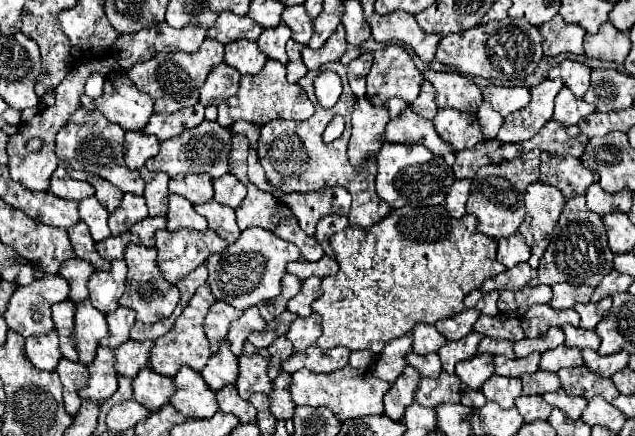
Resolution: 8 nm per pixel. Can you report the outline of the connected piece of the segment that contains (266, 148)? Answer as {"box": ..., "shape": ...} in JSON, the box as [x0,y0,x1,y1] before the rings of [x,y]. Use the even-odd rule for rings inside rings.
{"box":[258,61,390,227],"shape":[[[338,61],[334,63],[324,63],[322,69],[318,69],[316,73],[314,71],[308,71],[300,81],[298,85],[306,91],[306,95],[310,97],[310,101],[314,103],[316,107],[316,113],[308,119],[308,121],[284,121],[284,119],[274,119],[270,123],[266,123],[262,127],[262,133],[260,133],[260,141],[258,141],[258,159],[264,167],[264,173],[266,173],[266,179],[270,181],[272,187],[276,187],[278,191],[282,193],[300,193],[300,191],[320,191],[322,187],[344,187],[350,191],[352,195],[352,209],[348,213],[348,219],[350,219],[350,225],[360,225],[360,227],[372,227],[374,223],[378,223],[380,219],[384,219],[388,213],[390,213],[390,205],[386,205],[384,201],[378,199],[376,195],[376,189],[374,189],[374,175],[376,175],[376,165],[374,161],[368,163],[368,167],[360,173],[356,171],[350,163],[348,163],[348,157],[346,157],[346,145],[348,145],[348,139],[350,139],[350,115],[352,115],[352,109],[354,109],[354,93],[348,85],[348,79],[346,79],[346,67]],[[320,71],[334,71],[340,75],[342,79],[342,85],[344,85],[344,91],[338,99],[338,103],[332,107],[332,109],[324,109],[318,101],[316,101],[316,95],[314,95],[314,79]],[[334,115],[342,115],[346,119],[346,129],[342,133],[340,139],[332,141],[330,145],[324,145],[320,135],[324,131],[324,127],[330,123],[330,119]]]}

